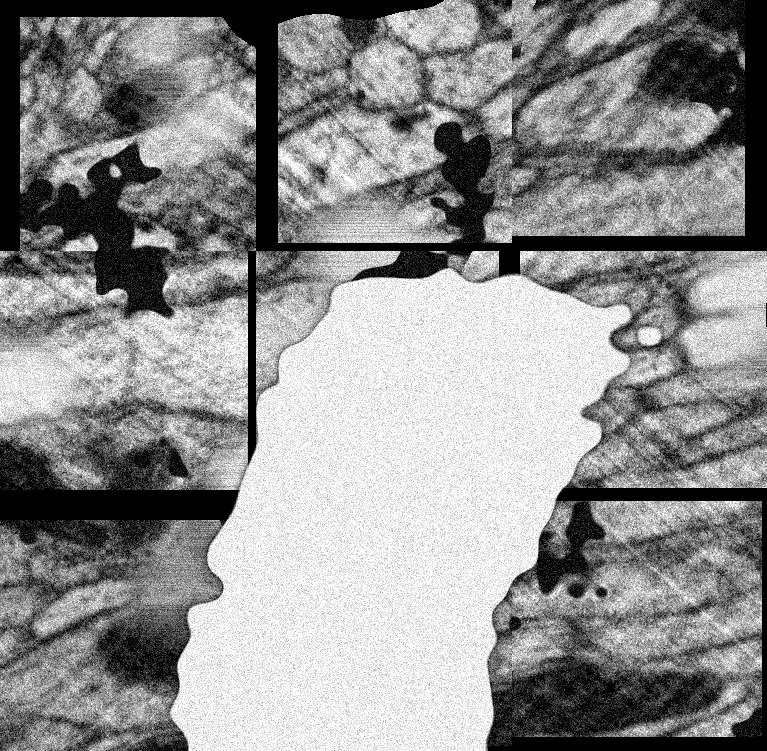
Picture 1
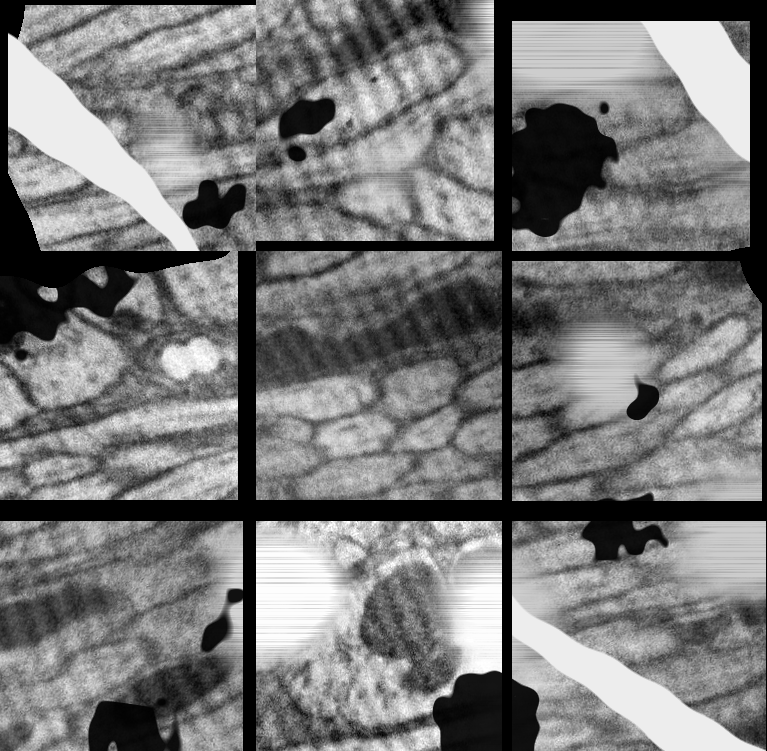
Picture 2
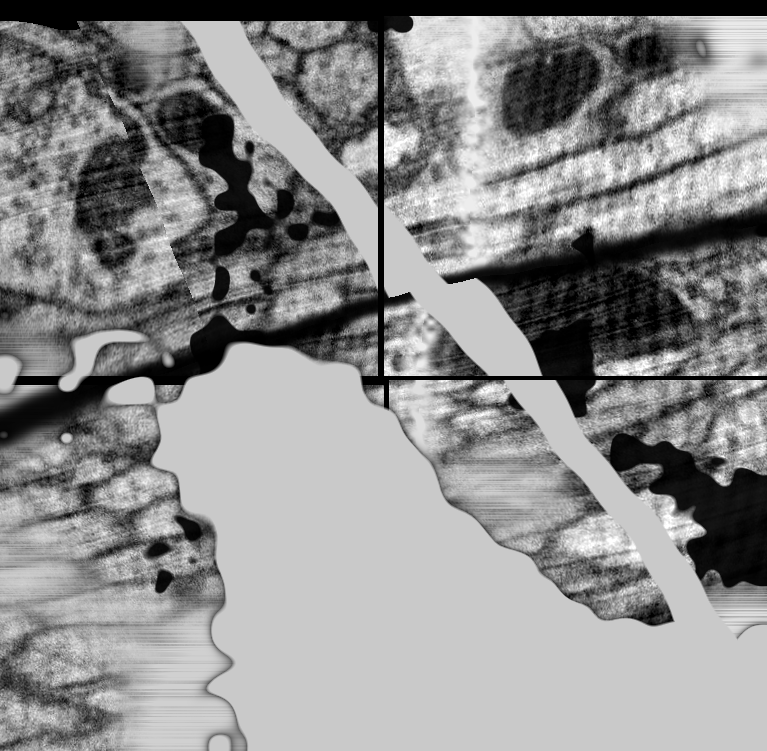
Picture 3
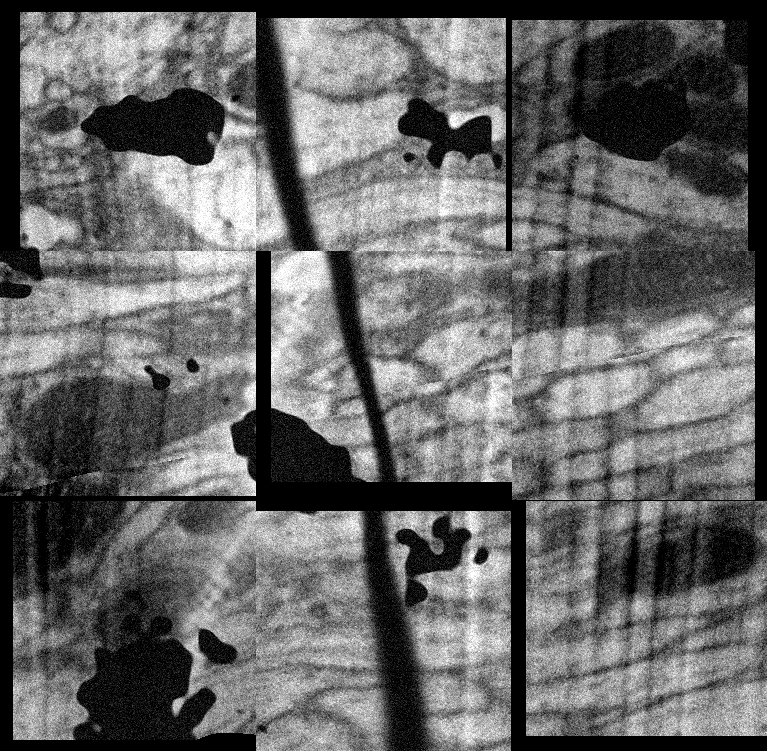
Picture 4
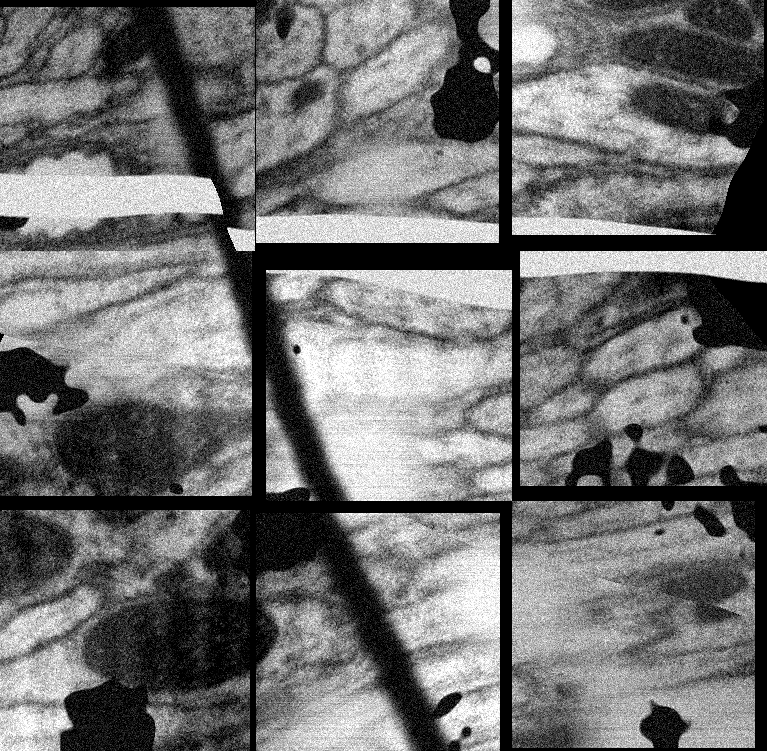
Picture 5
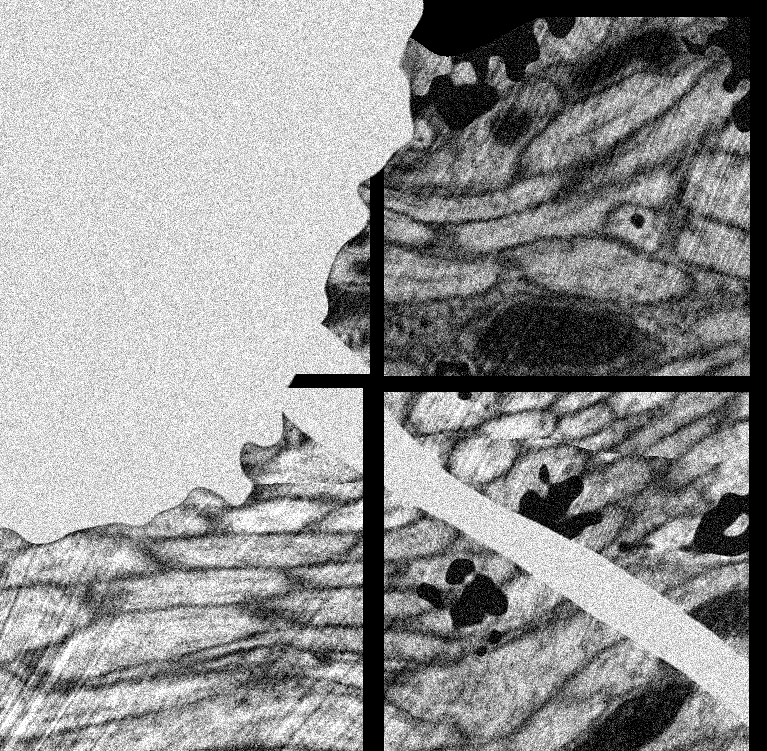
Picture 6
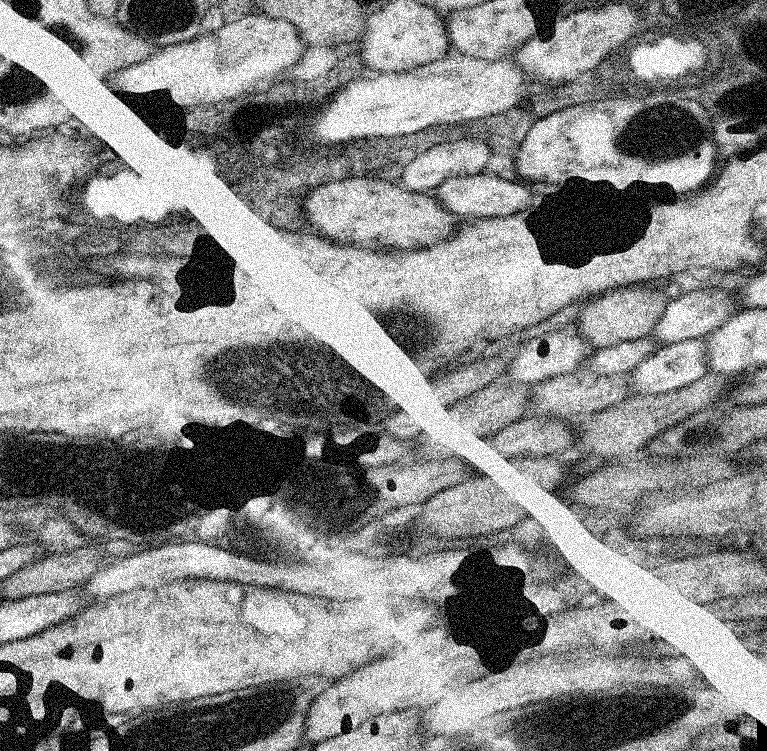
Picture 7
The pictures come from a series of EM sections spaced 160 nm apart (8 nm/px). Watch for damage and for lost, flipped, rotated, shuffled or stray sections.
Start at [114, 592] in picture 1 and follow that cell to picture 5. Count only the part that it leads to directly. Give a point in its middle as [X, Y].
[32, 627]

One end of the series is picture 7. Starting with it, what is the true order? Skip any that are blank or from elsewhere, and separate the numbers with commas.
7, 1, 5, 4, 2, 6, 3

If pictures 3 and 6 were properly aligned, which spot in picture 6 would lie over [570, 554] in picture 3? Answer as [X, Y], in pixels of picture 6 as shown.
[575, 628]

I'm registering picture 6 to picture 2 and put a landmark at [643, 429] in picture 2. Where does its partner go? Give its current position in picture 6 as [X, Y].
[592, 437]

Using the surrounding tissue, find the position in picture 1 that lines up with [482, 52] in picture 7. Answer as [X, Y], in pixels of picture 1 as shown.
[486, 98]

